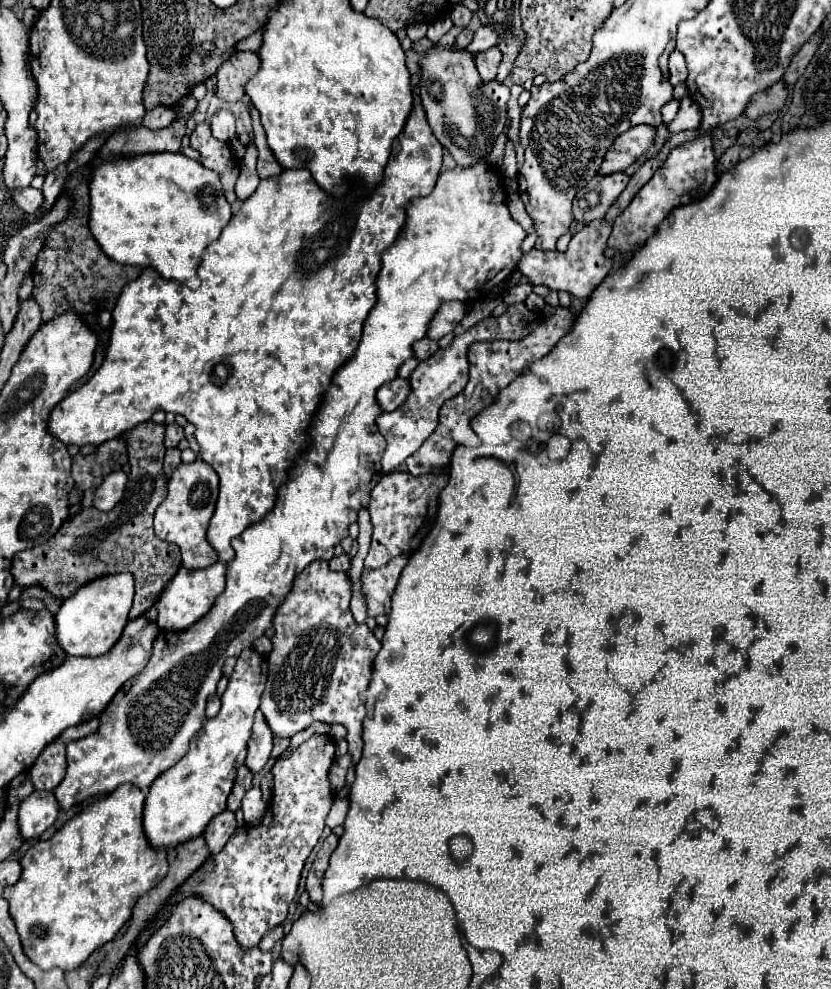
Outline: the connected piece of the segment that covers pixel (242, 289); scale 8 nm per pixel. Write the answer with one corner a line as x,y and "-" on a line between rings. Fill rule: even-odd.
416,105
410,111
410,117
408,117
402,133
394,139
392,155
390,155
388,165
384,169
384,177
374,189
364,189
362,185
354,183
342,197
334,197
316,185
316,181
312,179
308,169
284,169
276,177
260,179
260,185
254,191
254,195
242,203
238,213
232,215
228,225
222,229
222,235
212,245
208,245
208,249
204,249
200,269
196,271
200,281
202,281
198,289
190,289
186,283
180,283
180,281
164,281
164,277
160,277
154,269
144,269
138,279
134,279
132,283
128,283
124,287
124,291
118,299
118,305
114,309
114,325
110,329
110,341
108,341
108,349
106,349
106,357
104,357
102,367
94,373
94,377
86,385
82,385
74,393
70,393
66,399
62,399
54,407
54,411
50,415
50,425
48,425
50,433
54,437
58,437
64,445
72,445
72,443
78,447
88,445
88,443
100,445
108,439
118,437
122,431
132,429
142,421
148,421
152,417
152,413
158,409
184,415
188,419
188,423
198,427
200,457
206,463
210,463
220,477
220,495
216,501
216,511
214,511
212,521
208,525
206,539
216,549
220,561
230,561
234,557
234,549
232,549
230,541
234,537
238,537
248,525
260,521
264,517
264,513
268,513
272,509
272,505
276,501
278,487
288,479
288,467
294,463
296,455
300,455
306,449
308,427
310,427
312,415
316,413
324,391
330,387
330,381
332,381
332,375
336,373
336,369
340,365
344,365
354,355
354,351
360,343
362,323
368,317
368,311
376,303
376,275
380,271
382,251
388,245
392,245
392,241
396,241
396,237
404,225
406,205
410,203
410,199
424,197
434,189
440,167
442,167
442,155
444,155
444,147
434,137
432,129
426,121
424,109
420,105

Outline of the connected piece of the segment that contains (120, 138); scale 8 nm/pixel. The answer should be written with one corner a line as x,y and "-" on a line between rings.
188,95
180,105
176,105
176,117
174,121
164,127
150,131
146,127
138,129
122,129
116,131
106,145
98,151
100,157
112,157
112,155
140,155
140,153
160,153
160,151
170,151
176,153
180,151
180,139
184,137
186,121
188,117
196,111
198,101

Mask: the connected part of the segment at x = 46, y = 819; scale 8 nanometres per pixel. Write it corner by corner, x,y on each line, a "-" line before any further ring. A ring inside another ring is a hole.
34,791
20,805
20,833
24,839
40,837
58,817
60,805
50,791

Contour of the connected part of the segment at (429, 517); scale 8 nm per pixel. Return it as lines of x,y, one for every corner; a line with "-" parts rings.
388,473
376,483
370,493
368,513
372,519
372,545
370,553
364,559
364,567
376,569
386,565
392,557
402,553
414,553
424,537
430,533
436,511
438,511
438,495
446,487
448,479
444,475
420,475
414,477
410,473

